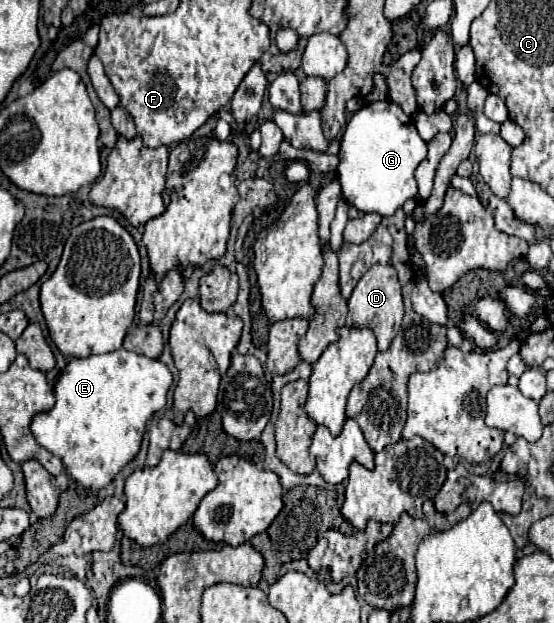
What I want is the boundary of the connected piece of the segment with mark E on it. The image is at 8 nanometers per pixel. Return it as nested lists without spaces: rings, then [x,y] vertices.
[[[124,347],[104,355],[90,355],[86,359],[70,359],[54,387],[56,405],[48,413],[36,413],[30,431],[40,447],[62,459],[68,477],[74,479],[78,487],[98,491],[112,483],[112,479],[138,455],[146,423],[154,413],[164,409],[170,385],[172,373],[162,361],[136,355]]]

